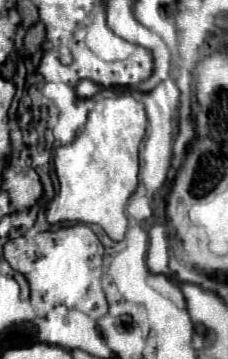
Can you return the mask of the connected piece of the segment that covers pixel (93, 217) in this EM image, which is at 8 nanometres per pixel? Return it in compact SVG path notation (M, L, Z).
M132 95L108 97L96 101L84 131L70 143L58 147L54 167L60 181L58 197L46 209L50 225L58 221L76 221L100 225L112 241L124 239L128 219L124 207L138 185L138 147L146 131L146 111L142 101Z

